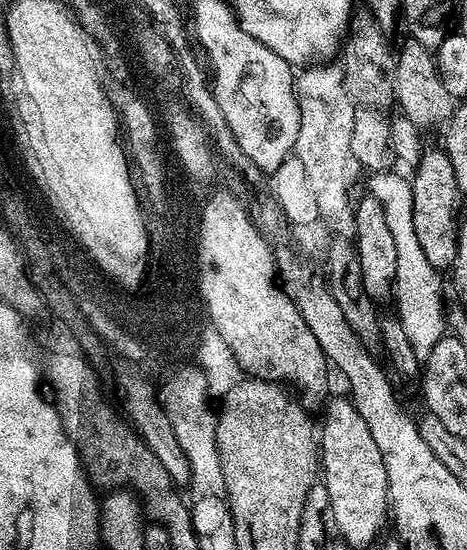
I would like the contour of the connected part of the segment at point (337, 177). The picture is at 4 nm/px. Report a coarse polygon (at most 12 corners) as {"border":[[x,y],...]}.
{"border":[[340,66],[296,76],[295,157],[320,222],[353,235],[363,168],[351,153],[358,105]]}

